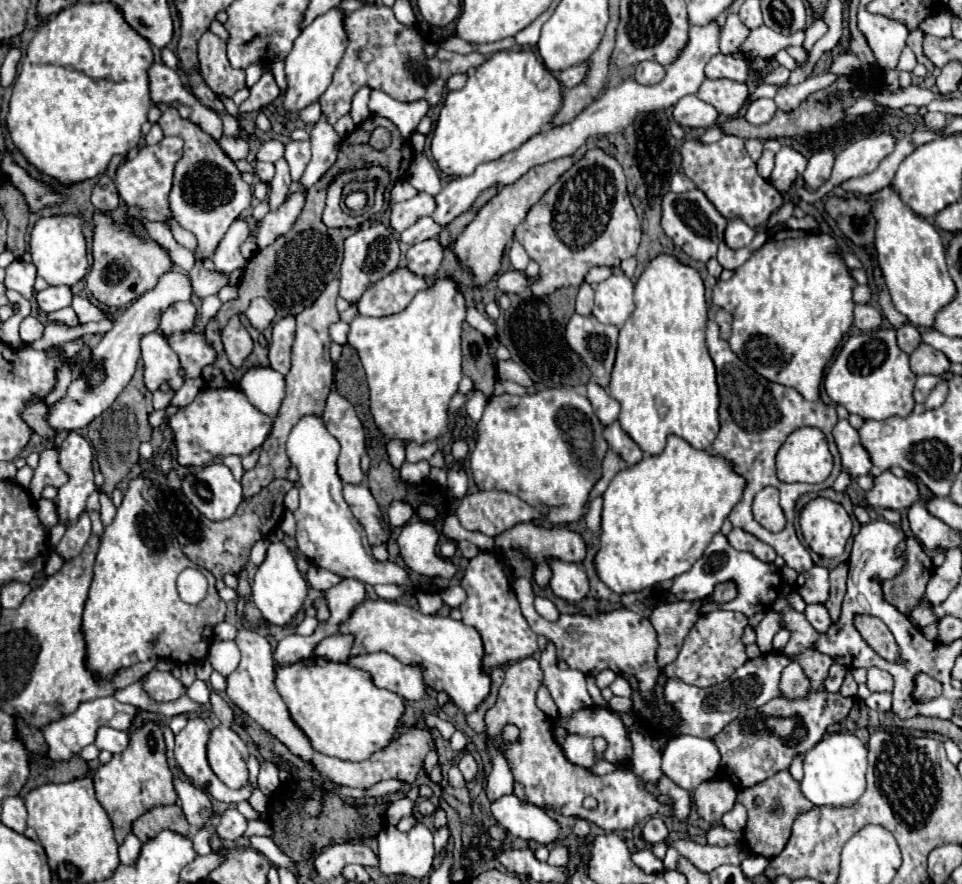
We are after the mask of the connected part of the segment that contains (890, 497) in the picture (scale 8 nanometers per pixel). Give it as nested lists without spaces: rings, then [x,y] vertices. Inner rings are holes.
[[[882,472],[874,478],[874,488],[866,492],[868,506],[886,506],[890,509],[908,509],[920,500],[918,486],[910,478],[896,478],[890,472]]]

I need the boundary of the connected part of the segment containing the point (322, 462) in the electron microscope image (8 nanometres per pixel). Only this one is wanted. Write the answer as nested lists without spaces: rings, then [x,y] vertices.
[[[304,416],[290,432],[286,442],[286,454],[292,466],[298,470],[300,480],[300,506],[294,512],[296,518],[296,542],[298,550],[316,566],[322,566],[342,578],[358,578],[366,584],[396,584],[414,596],[414,586],[406,568],[394,562],[378,562],[372,556],[372,548],[364,536],[362,524],[352,516],[348,504],[342,498],[342,480],[336,472],[336,458],[340,452],[338,440],[326,430],[322,416]]]

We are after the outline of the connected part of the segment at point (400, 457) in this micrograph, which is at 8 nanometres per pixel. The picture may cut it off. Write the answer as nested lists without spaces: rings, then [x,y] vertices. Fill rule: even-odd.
[[[390,438],[388,444],[386,444],[386,450],[388,450],[392,466],[400,468],[404,464],[404,442],[398,440],[398,438]]]

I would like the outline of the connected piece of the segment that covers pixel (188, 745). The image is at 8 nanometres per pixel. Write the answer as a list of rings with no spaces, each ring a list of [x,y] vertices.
[[[198,716],[190,718],[186,728],[176,734],[176,746],[174,746],[174,758],[180,766],[180,770],[184,772],[184,776],[196,786],[196,788],[202,788],[204,792],[208,792],[210,796],[214,796],[218,802],[226,802],[226,804],[238,804],[242,800],[248,800],[250,798],[250,792],[252,792],[252,786],[244,786],[240,790],[230,790],[222,780],[218,780],[218,776],[212,772],[208,760],[206,760],[206,744],[208,744],[208,738],[210,738],[210,728],[206,726],[206,722]]]

